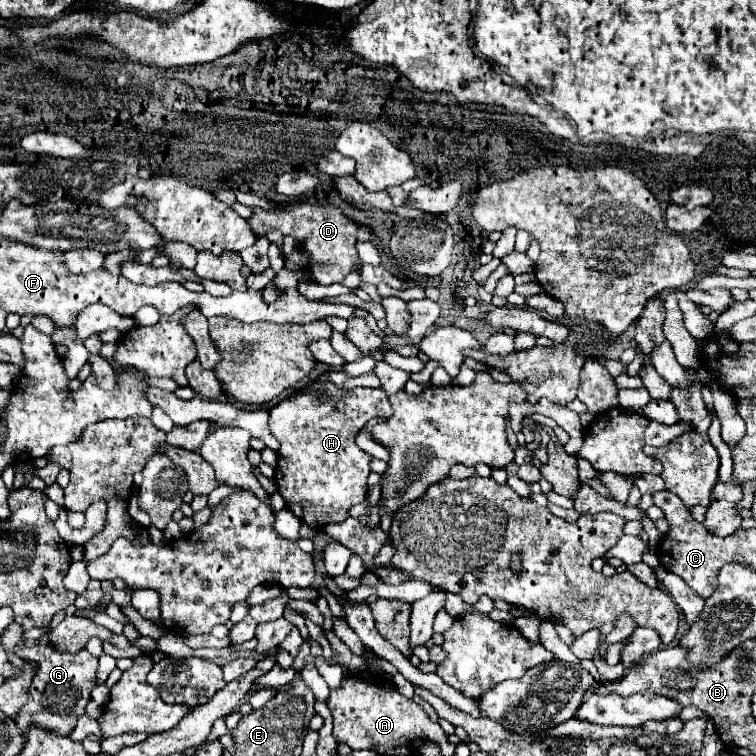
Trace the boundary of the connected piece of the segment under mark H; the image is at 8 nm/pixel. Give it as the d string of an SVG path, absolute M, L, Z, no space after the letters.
M356 387L350 393L330 393L322 401L284 399L270 409L270 431L280 441L274 481L286 507L312 529L348 519L352 505L366 501L370 455L356 443L356 433L374 417L390 415L392 407L382 389Z

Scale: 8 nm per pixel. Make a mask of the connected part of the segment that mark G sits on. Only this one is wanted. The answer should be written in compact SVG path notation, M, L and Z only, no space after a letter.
M36 645L36 649L32 649L30 659L38 663L38 673L32 679L28 703L18 711L18 717L14 717L16 727L22 735L26 735L32 725L56 735L70 735L76 727L76 719L86 713L90 691L96 687L98 659L84 657L84 649L80 653L70 655L58 649L50 649L50 645Z

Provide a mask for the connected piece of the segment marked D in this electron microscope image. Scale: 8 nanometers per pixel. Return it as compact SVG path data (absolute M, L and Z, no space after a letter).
M294 203L278 207L276 211L264 211L254 209L254 217L248 221L254 229L254 233L264 235L268 229L278 229L284 235L292 235L298 239L304 247L304 251L310 253L310 263L306 267L308 277L320 285L332 285L340 283L356 265L358 253L356 253L356 231L358 225L342 215L342 211L334 205L310 205L310 203Z

